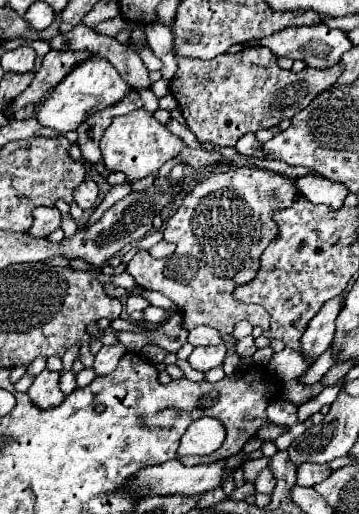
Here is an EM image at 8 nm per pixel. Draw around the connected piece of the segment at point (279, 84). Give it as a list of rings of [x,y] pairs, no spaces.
[[[244,47],[238,53],[224,53],[222,57],[214,57],[208,61],[176,55],[176,61],[178,71],[170,79],[170,93],[176,97],[190,131],[200,143],[214,143],[222,147],[236,145],[238,137],[246,133],[258,133],[260,129],[270,129],[274,125],[280,125],[280,121],[294,117],[298,111],[306,109],[318,93],[330,89],[330,85],[334,85],[338,77],[338,69],[342,69],[342,65],[336,65],[336,69],[306,67],[300,73],[294,73],[278,67],[276,55],[268,47]]]

